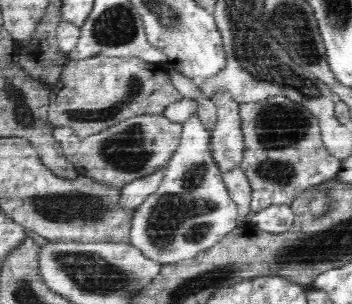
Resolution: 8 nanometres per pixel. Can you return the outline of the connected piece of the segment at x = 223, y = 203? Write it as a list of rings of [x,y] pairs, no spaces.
[[[198,113],[182,125],[177,150],[166,164],[159,189],[147,197],[133,212],[130,243],[149,260],[173,264],[189,260],[209,250],[236,226],[238,206],[231,200],[222,172],[212,157],[212,133],[205,129]]]

